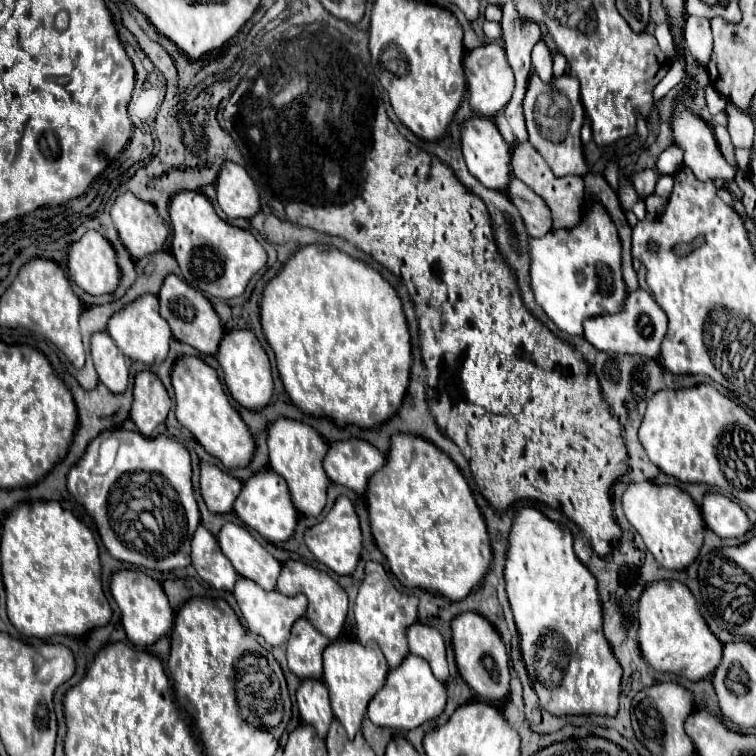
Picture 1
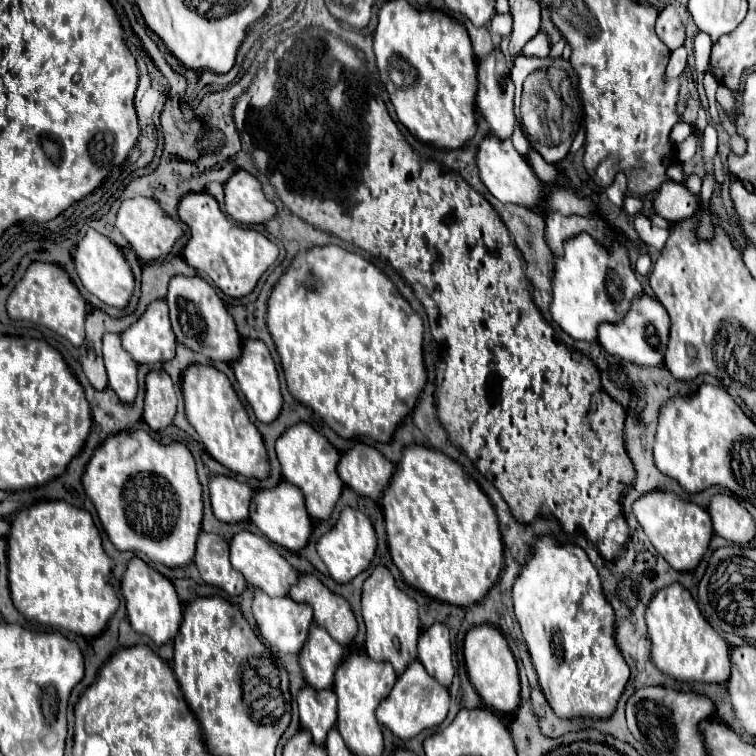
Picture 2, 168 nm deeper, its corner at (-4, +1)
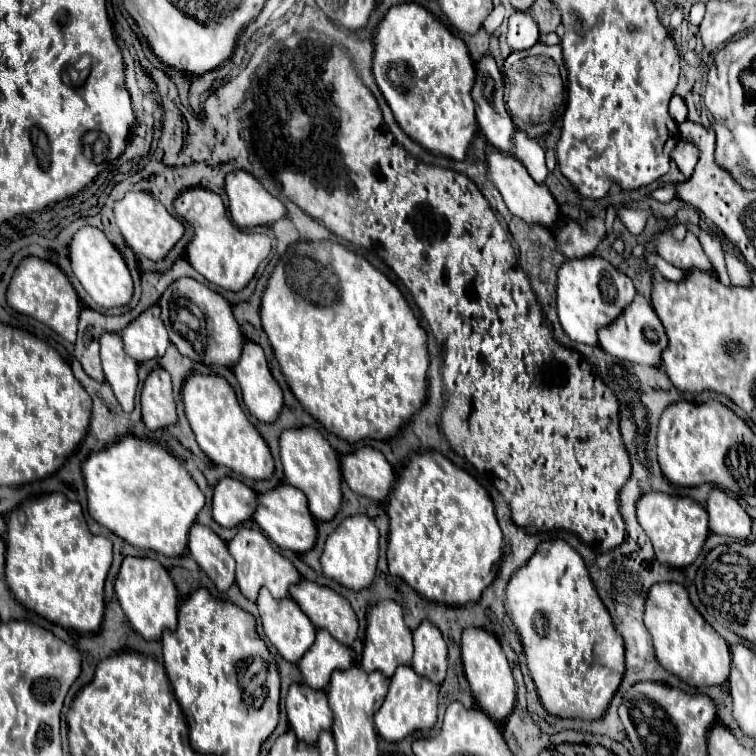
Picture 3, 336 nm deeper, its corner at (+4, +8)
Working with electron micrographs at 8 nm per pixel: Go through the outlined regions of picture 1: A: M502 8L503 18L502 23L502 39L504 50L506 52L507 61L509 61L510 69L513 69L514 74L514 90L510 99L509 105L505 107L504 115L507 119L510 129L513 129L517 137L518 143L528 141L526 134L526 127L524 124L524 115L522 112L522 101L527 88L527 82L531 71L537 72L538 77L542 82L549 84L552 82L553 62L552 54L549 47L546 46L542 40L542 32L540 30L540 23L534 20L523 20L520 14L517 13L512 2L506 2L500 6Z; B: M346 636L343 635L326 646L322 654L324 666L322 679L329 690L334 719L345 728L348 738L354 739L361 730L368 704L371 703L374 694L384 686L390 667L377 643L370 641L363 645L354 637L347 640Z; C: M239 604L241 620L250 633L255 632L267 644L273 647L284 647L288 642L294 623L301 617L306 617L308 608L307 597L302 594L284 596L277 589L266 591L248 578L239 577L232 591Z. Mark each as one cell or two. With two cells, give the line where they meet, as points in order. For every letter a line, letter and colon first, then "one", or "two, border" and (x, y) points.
A: two, border (541, 39), (532, 47), (530, 52), (530, 64), (533, 70)
B: one
C: one

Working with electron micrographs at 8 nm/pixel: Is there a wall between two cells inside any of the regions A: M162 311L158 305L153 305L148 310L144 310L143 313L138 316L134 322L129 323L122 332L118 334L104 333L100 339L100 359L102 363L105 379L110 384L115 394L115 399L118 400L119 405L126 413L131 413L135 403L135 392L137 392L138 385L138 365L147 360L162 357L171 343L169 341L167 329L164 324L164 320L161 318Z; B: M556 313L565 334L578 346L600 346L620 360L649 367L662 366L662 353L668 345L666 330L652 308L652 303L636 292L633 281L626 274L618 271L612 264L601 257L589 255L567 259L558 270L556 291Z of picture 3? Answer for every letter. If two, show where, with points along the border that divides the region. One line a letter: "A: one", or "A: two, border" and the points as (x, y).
A: two, border (120, 333), (123, 349), (138, 364)
B: two, border (637, 293), (614, 322), (602, 327), (597, 332), (598, 344)

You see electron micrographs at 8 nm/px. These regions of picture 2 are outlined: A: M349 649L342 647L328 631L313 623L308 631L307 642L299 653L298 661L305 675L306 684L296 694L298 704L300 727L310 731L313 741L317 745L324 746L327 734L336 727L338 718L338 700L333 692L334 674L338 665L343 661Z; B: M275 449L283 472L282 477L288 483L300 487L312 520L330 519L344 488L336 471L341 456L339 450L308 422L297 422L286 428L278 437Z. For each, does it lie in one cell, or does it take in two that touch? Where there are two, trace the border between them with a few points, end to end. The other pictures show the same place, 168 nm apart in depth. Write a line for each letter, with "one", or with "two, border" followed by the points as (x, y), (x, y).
A: two, border (306, 684), (310, 684), (317, 689), (331, 688)
B: one

